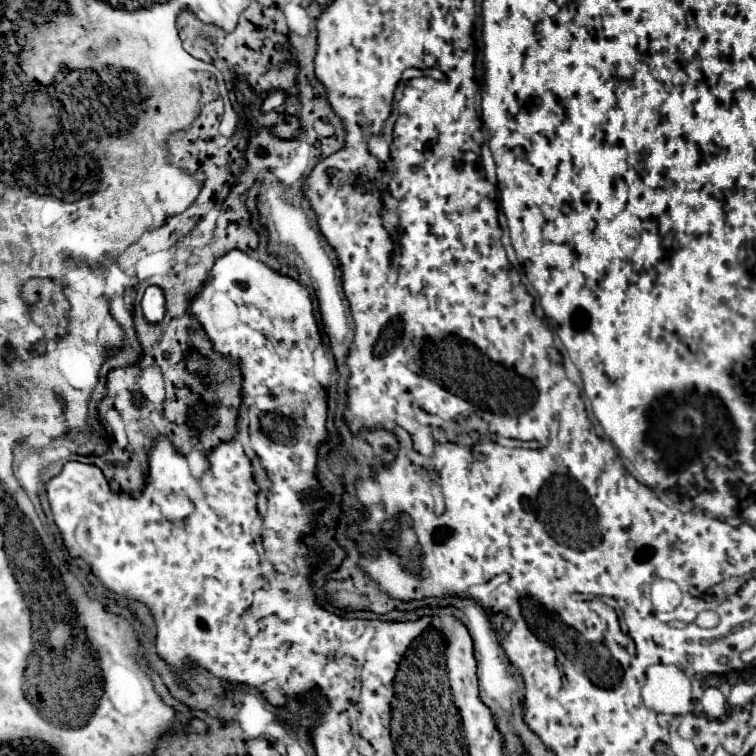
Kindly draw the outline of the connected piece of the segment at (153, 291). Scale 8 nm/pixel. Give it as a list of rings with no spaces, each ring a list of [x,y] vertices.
[[[149,286],[143,294],[143,300],[141,300],[141,308],[143,308],[143,314],[149,322],[159,322],[165,314],[165,298],[163,298],[163,290],[157,288],[157,286]]]

